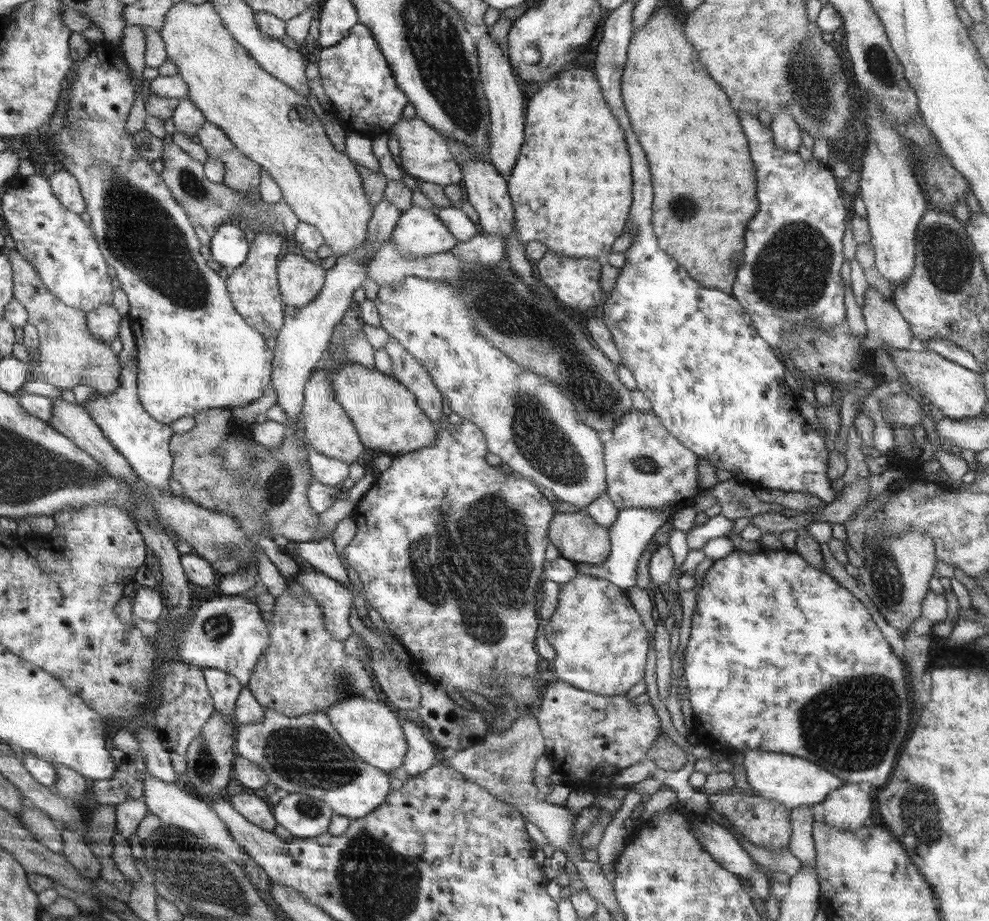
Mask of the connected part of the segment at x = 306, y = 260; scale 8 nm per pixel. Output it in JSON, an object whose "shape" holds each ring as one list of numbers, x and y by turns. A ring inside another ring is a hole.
{"shape":[[286,254,277,263,277,280,283,303,304,308,317,298,325,286,327,271,318,260,307,254]]}

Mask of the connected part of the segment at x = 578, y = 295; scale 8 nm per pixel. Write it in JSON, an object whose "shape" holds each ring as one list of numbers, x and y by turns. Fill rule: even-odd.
{"shape":[[548,249,548,252,542,256,541,260,536,264,538,274,540,274,540,283,548,290,554,292,554,296,576,308,576,310,588,310,594,306,600,306,608,300,608,293,600,287,600,262,594,258,568,258,562,254,556,254]]}

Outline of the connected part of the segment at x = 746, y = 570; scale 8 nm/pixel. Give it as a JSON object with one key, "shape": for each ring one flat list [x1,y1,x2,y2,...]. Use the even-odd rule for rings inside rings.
{"shape":[[768,549,768,552,735,550,726,558,714,560,702,578,702,586,698,588,696,598,692,633,684,652,683,668,687,685,686,695,693,710,693,731,700,743,708,746,712,752,758,750,806,758,818,763,818,766,825,767,826,770,833,771,845,782,857,784,870,782,874,790,884,787,898,758,898,754,888,754,888,752,900,752,902,740,906,740,910,732,912,702,908,692,906,664,898,656,894,656,890,644,884,640,882,632,874,624,866,606,828,573,806,562,802,555,794,553,794,550,782,552,782,549]]}

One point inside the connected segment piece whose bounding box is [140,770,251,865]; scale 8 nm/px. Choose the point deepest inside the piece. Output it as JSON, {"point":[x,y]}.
{"point":[182,808]}

